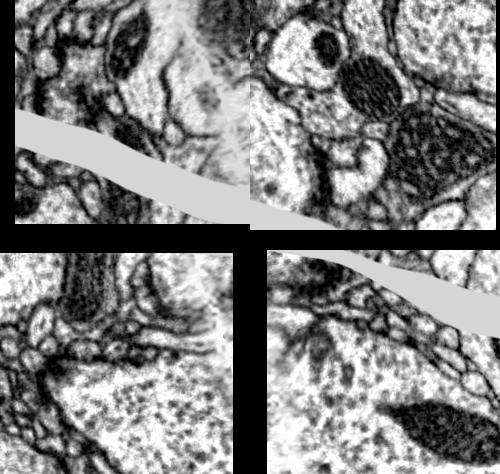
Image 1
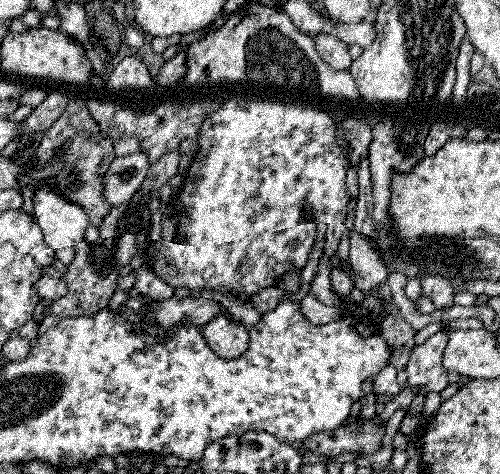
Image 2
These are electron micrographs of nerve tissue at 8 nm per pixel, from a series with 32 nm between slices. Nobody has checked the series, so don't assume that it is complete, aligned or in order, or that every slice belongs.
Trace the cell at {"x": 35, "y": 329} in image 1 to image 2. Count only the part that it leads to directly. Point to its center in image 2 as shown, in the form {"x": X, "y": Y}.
{"x": 439, "y": 290}

